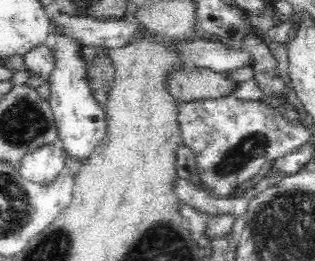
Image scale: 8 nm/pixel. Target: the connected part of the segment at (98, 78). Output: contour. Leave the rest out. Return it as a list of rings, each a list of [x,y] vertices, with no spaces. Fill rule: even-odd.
[[[99,44],[101,50],[93,56],[93,60],[85,61],[84,64],[84,82],[89,87],[89,93],[93,99],[103,109],[107,104],[110,88],[114,84],[115,67],[111,56],[109,56],[109,44]]]

